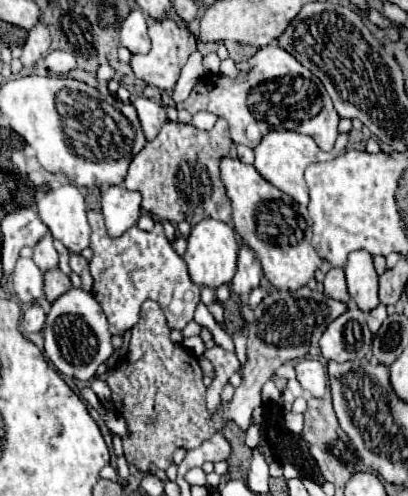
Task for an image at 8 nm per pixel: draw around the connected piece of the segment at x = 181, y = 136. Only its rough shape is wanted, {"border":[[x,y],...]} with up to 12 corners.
{"border":[[168,121],[124,187],[170,223],[230,223],[220,161],[232,139]]}

